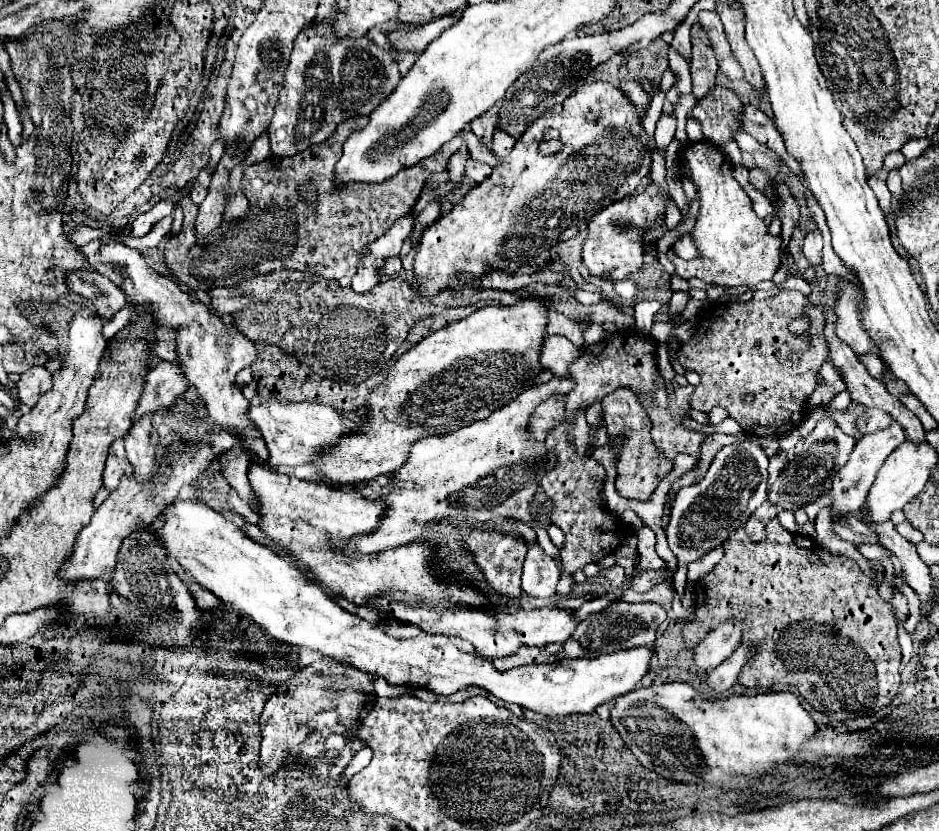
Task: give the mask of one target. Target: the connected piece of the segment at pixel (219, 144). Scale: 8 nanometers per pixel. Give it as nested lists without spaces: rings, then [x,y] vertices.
[[[218,139],[212,144],[210,148],[210,159],[208,162],[208,167],[212,170],[212,174],[214,174],[216,167],[222,158],[223,153],[223,141]]]

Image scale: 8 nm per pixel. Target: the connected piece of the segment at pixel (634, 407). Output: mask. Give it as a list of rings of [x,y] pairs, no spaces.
[[[621,386],[615,392],[607,394],[601,400],[601,406],[603,406],[603,418],[607,422],[609,442],[617,434],[627,436],[627,442],[623,444],[623,450],[621,450],[619,462],[617,462],[615,488],[617,488],[619,496],[626,499],[649,500],[649,496],[653,494],[657,484],[673,470],[673,462],[669,458],[665,458],[665,454],[655,446],[655,442],[651,438],[651,418],[643,410],[641,402],[635,398],[635,392],[627,386]]]

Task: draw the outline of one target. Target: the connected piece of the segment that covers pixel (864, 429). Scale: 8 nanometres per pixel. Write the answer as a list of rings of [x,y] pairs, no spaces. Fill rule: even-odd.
[[[867,408],[859,418],[857,418],[857,430],[865,436],[865,434],[873,434],[877,430],[889,428],[893,422],[891,416],[887,416],[887,412],[877,410],[877,408]]]

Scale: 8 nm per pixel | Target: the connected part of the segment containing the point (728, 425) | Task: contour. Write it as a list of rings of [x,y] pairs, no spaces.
[[[725,418],[721,424],[717,424],[717,426],[711,426],[711,424],[707,424],[707,428],[709,428],[709,432],[713,434],[713,432],[721,432],[721,434],[739,434],[739,424],[733,420],[733,418]]]

